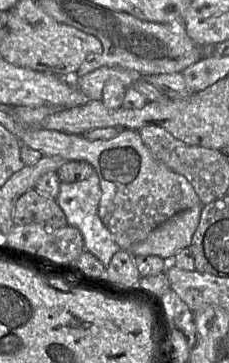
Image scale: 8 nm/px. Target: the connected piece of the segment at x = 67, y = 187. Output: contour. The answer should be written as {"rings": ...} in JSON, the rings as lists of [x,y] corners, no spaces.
{"rings":[[[94,171],[90,177],[83,181],[75,183],[61,182],[56,202],[63,210],[68,225],[80,231],[85,250],[93,254],[107,268],[113,255],[120,250],[120,247],[99,217],[98,207],[101,195],[99,177]]]}

